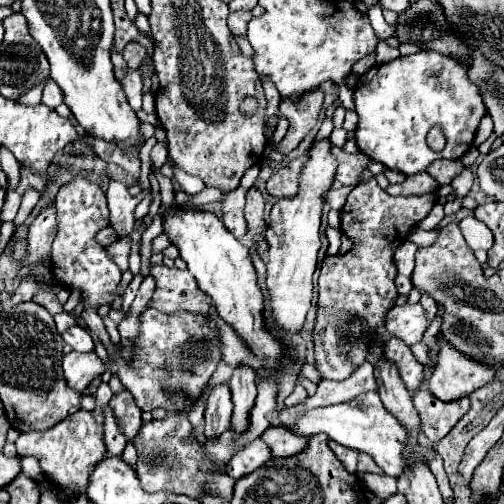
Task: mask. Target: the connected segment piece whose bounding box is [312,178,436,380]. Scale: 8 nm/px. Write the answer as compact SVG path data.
M370 178L368 182L360 182L348 196L344 208L340 210L342 218L342 234L348 236L354 246L342 254L342 256L326 256L322 260L320 278L318 278L318 310L316 310L316 324L312 330L312 342L314 342L314 358L316 358L316 370L320 372L322 380L346 380L356 372L360 364L366 362L368 348L372 348L372 338L388 334L384 328L384 316L390 308L396 306L396 264L392 264L392 256L396 248L416 230L416 226L430 214L436 198L434 194L424 196L390 196L386 190L382 190L376 182L376 178Z

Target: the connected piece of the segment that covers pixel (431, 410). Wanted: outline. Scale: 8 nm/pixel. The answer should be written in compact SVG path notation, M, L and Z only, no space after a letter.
M424 388L416 390L412 400L414 400L414 408L420 414L422 432L432 442L442 440L470 408L468 396L452 400L452 402L444 402L434 398L432 392Z

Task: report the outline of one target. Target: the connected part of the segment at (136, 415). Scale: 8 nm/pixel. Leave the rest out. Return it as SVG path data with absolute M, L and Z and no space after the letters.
M122 390L118 394L112 396L110 406L114 410L114 414L120 418L120 428L124 432L124 436L128 438L128 442L132 442L132 438L136 436L136 432L142 426L142 410L138 408L136 400L132 400L128 390Z

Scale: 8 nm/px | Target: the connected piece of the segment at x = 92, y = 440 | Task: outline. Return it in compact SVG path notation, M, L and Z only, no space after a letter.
M78 410L76 414L68 416L66 420L58 422L54 428L44 432L24 432L16 440L16 448L20 456L34 456L40 462L42 472L48 480L58 486L68 486L74 494L84 494L88 486L88 476L92 468L104 460L106 444L104 444L104 426L94 420L94 412Z

